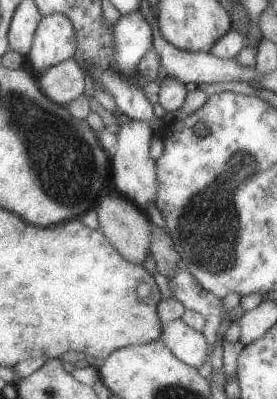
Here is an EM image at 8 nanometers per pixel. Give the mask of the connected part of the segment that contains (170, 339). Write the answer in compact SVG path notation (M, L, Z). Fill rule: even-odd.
M178 318L163 326L161 339L183 363L199 369L209 360L211 347L203 332L189 327Z

